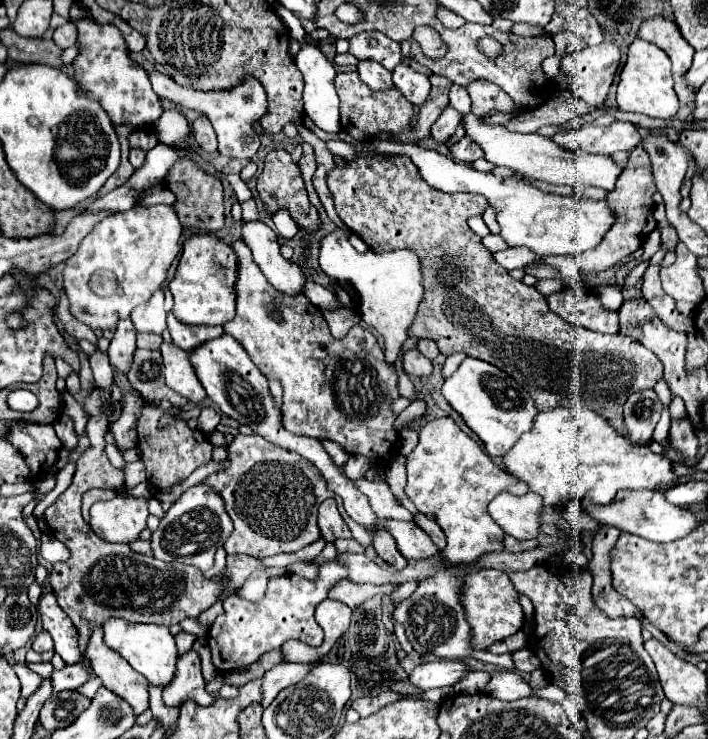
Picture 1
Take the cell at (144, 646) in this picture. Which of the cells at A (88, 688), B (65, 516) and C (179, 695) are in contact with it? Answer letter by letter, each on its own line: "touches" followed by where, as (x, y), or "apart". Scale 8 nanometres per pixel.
A: apart
B: touches (134, 622)
C: touches (174, 674)

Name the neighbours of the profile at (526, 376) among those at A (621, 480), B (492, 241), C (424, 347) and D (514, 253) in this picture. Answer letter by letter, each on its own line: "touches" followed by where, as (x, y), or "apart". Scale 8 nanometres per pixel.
A: touches (591, 410)
B: touches (486, 246)
C: touches (432, 341)
D: touches (499, 263)

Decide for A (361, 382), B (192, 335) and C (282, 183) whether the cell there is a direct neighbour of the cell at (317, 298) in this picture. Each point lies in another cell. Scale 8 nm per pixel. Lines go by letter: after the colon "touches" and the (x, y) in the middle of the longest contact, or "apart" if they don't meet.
A: touches (310, 300)
B: apart
C: apart

